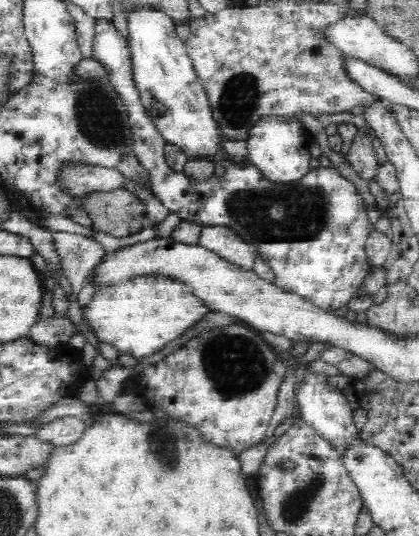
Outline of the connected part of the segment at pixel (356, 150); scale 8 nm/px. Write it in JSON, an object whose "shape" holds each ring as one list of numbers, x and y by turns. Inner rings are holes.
{"shape":[[357,129,357,134,348,151,349,165,355,168,359,177,370,180,378,173,378,161,371,145,374,135,366,135]]}

